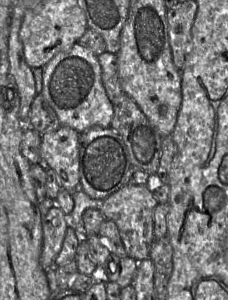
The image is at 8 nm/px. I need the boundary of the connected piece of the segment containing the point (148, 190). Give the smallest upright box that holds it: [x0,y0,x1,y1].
[100,181,158,262]

